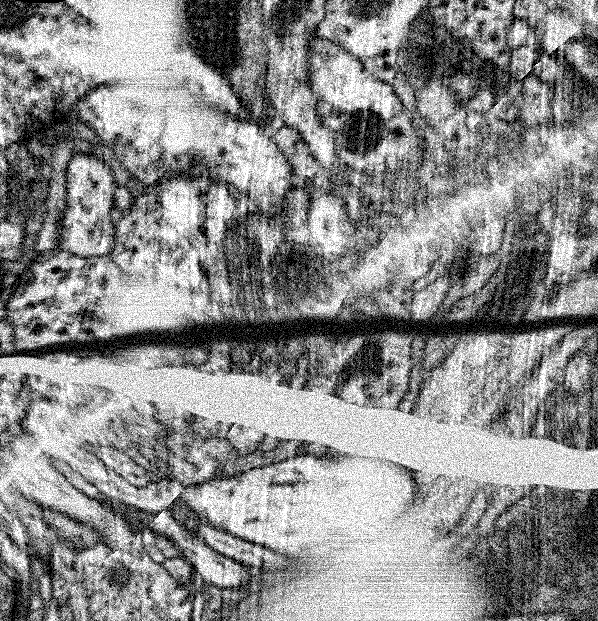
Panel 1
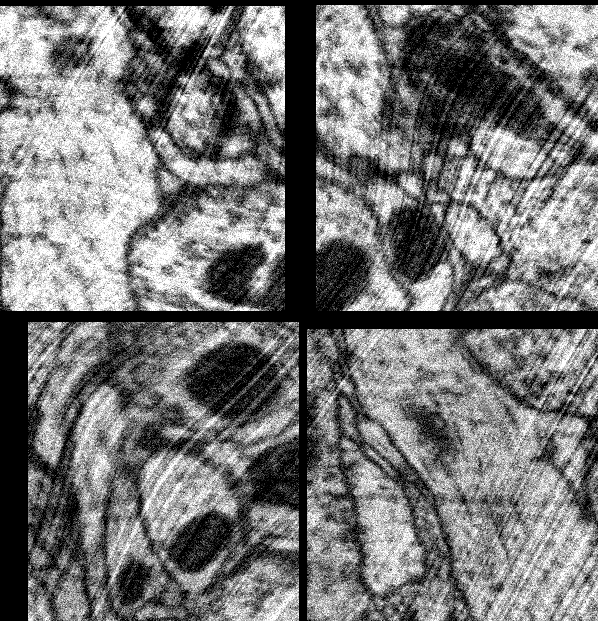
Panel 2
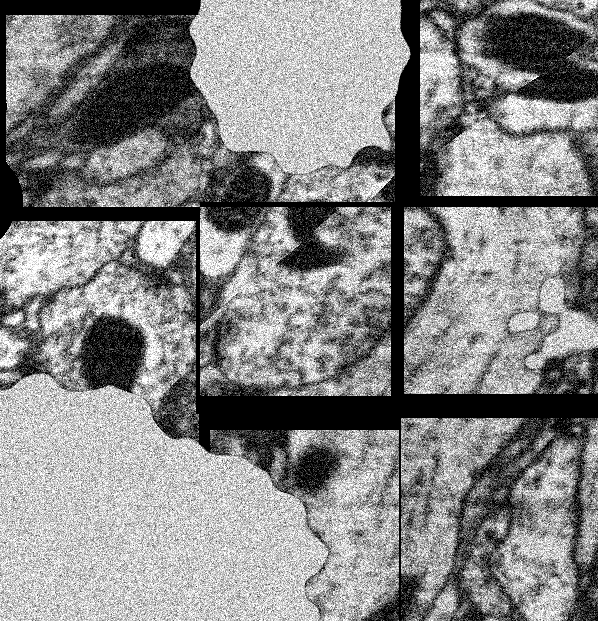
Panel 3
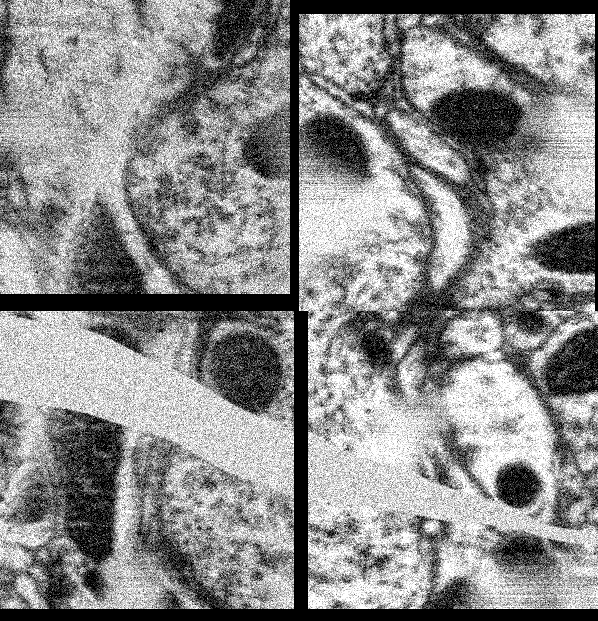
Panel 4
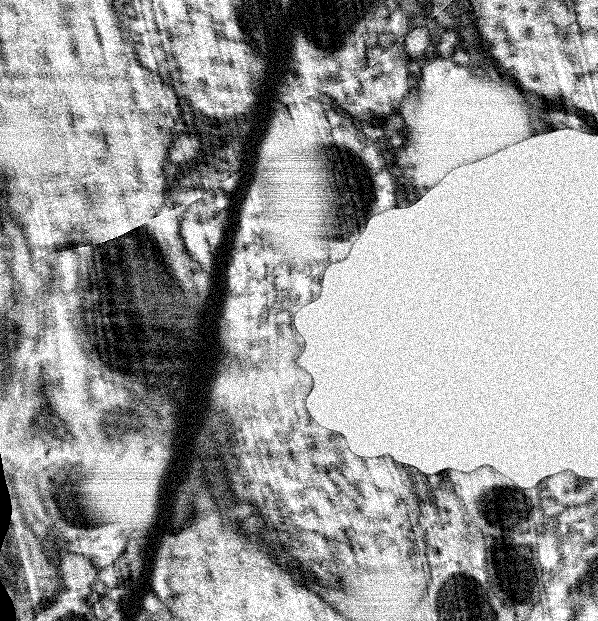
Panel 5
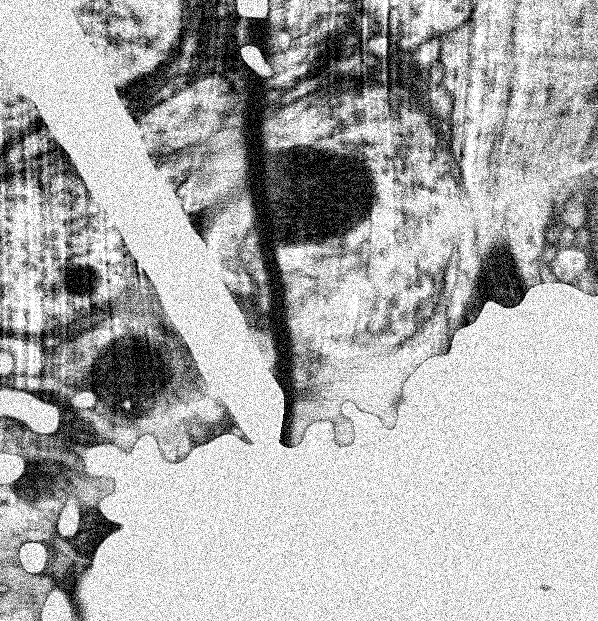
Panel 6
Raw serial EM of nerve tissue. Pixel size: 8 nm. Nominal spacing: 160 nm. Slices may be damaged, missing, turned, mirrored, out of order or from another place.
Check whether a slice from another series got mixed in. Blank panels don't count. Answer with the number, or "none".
1

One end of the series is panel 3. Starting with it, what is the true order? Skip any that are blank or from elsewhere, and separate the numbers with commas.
3, 2, 6, 5, 4

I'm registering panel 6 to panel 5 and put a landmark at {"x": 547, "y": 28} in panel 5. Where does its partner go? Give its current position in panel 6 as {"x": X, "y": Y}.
{"x": 115, "y": 30}

